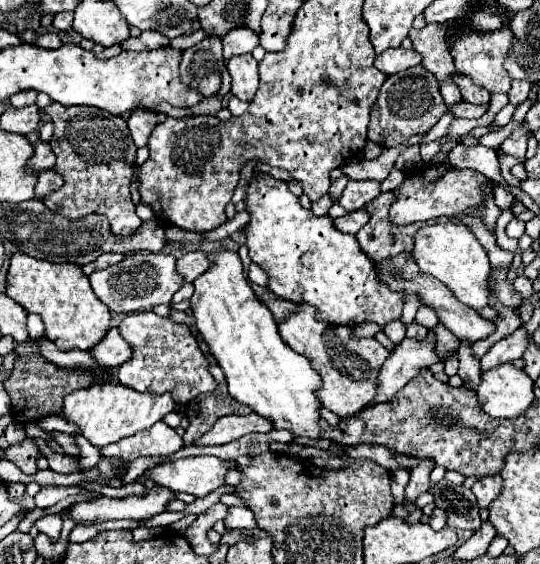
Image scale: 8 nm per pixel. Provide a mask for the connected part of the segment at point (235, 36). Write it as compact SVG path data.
M249 27L233 29L223 37L223 57L231 59L233 55L251 53L259 45L259 35Z

